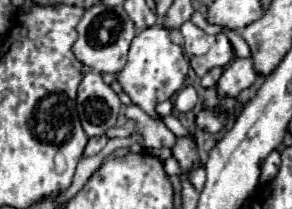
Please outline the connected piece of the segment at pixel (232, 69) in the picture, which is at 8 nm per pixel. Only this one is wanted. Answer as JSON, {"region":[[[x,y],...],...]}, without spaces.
{"region":[[[235,60],[223,70],[223,76],[217,82],[217,96],[219,98],[235,98],[241,90],[249,88],[257,80],[253,72],[253,62],[247,60]]]}

